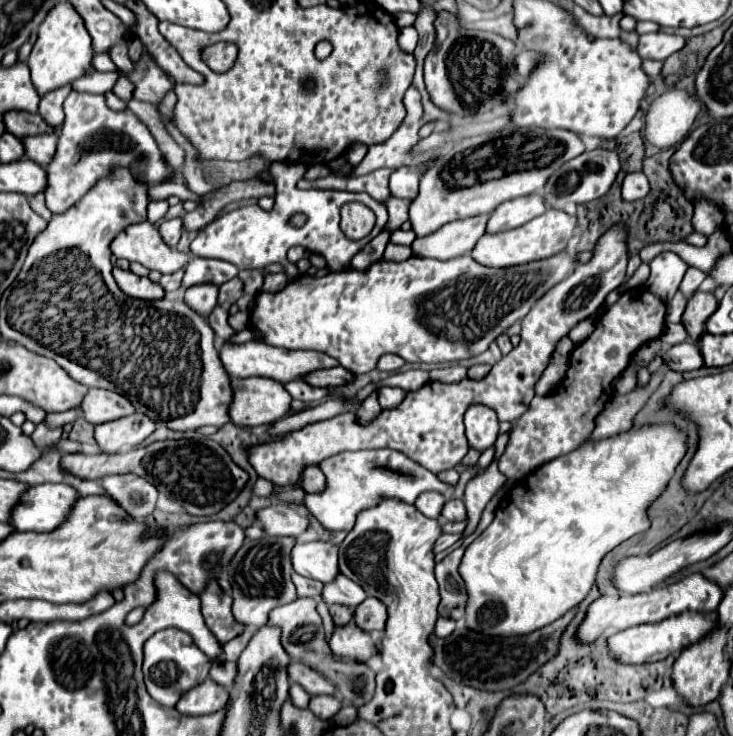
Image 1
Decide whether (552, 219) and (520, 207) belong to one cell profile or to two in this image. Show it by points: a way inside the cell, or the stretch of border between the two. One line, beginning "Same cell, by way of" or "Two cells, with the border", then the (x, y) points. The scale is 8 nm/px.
Two cells, with the border (486, 233), (496, 234), (497, 232), (504, 232), (505, 230), (524, 226), (527, 222), (542, 216), (548, 210), (548, 207)

